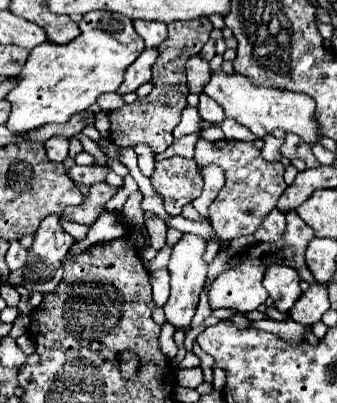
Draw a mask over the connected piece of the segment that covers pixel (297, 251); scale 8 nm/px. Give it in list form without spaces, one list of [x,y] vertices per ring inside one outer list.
[[[287,211],[287,225],[283,235],[275,241],[275,243],[255,243],[247,253],[245,253],[245,265],[235,265],[229,271],[223,271],[211,285],[209,289],[209,307],[211,309],[219,309],[219,307],[229,307],[229,309],[237,309],[237,311],[253,311],[259,309],[261,305],[265,305],[267,301],[267,291],[263,287],[263,275],[267,273],[267,269],[275,263],[279,265],[289,265],[293,267],[299,277],[303,281],[307,281],[309,285],[315,285],[315,277],[311,273],[311,269],[305,265],[305,249],[313,239],[313,229],[309,229],[305,225],[305,221],[301,217],[297,217],[295,211]]]

